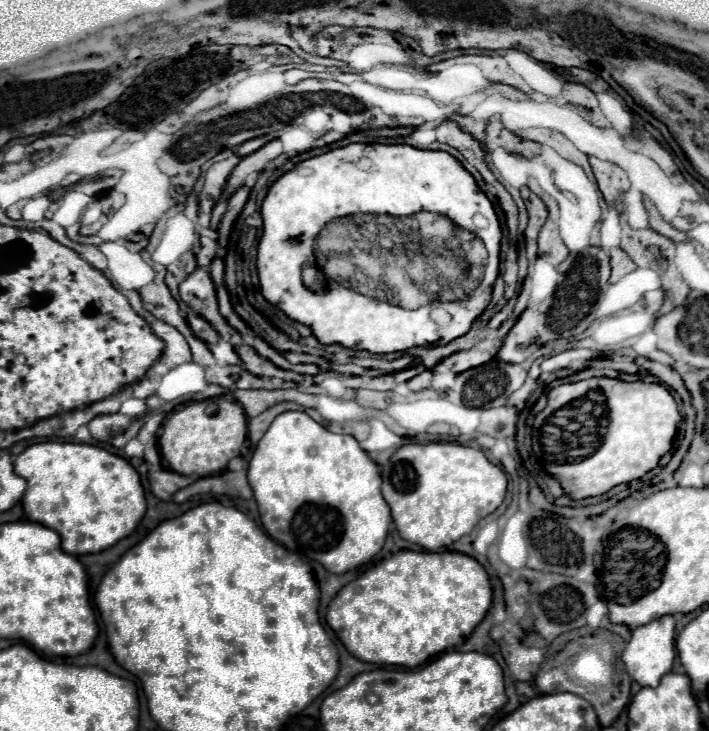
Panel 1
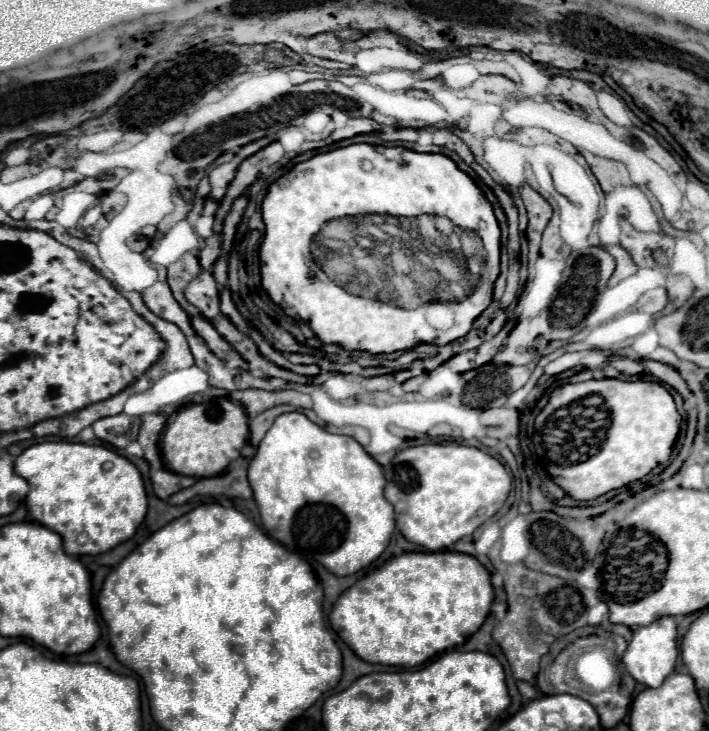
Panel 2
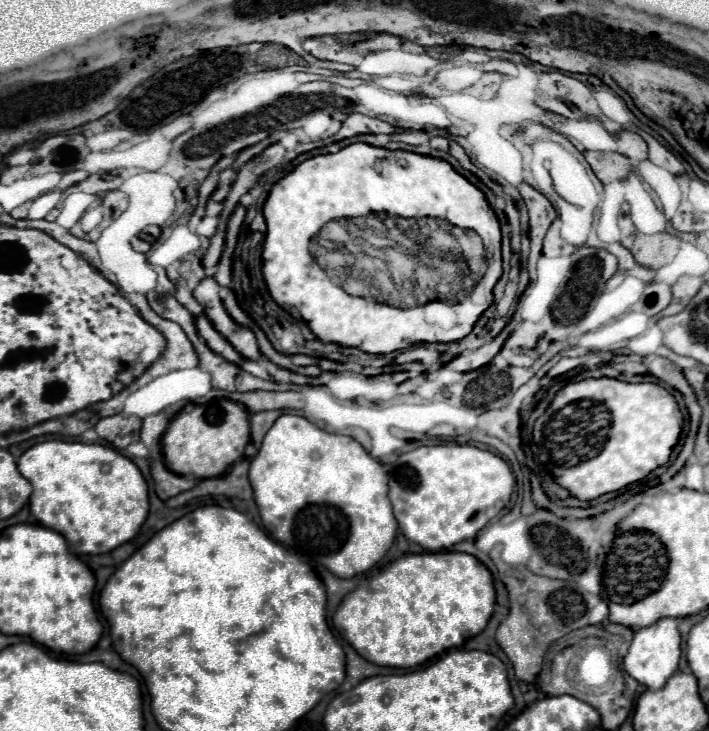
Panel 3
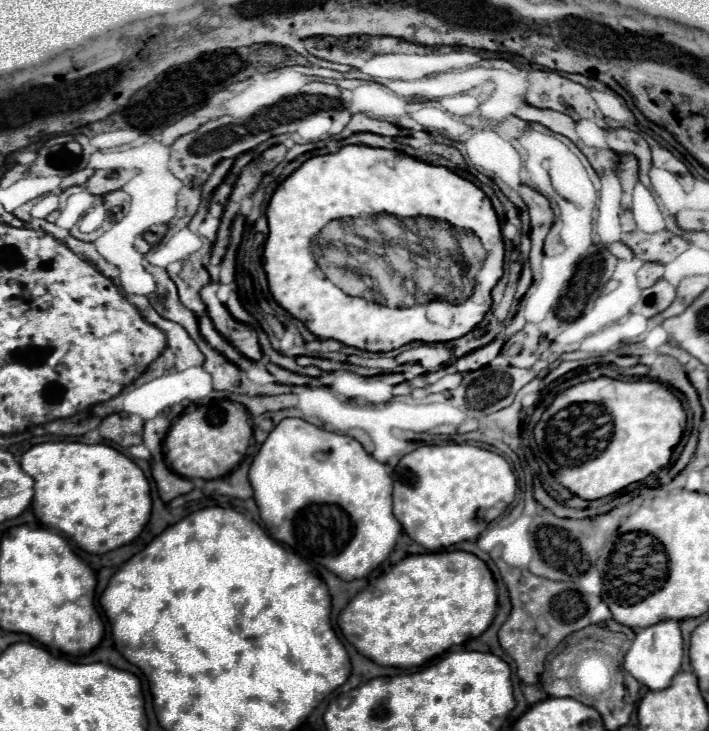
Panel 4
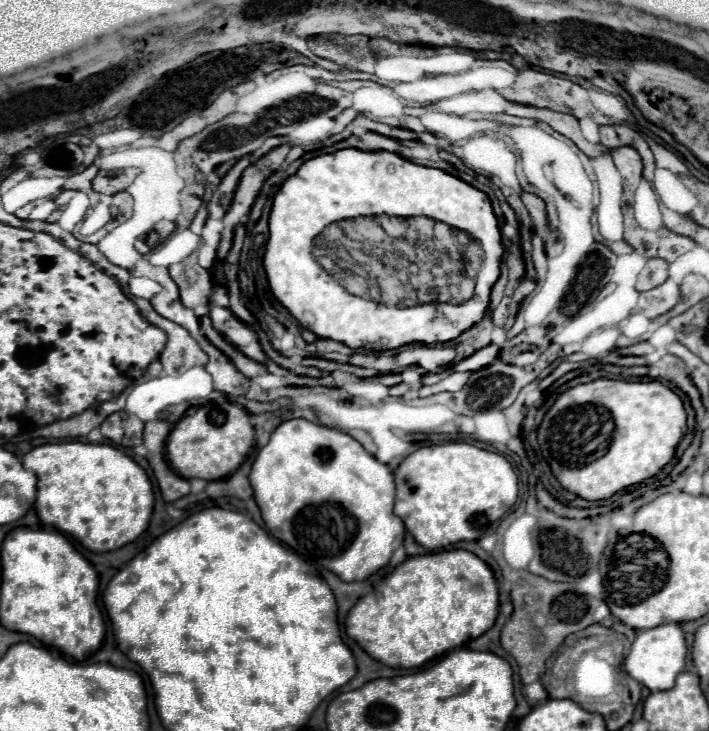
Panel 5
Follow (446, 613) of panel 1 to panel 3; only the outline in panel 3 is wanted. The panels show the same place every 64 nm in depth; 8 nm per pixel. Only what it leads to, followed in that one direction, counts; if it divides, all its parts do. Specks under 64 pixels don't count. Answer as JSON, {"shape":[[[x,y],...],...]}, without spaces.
{"shape":[[[436,552],[436,554],[404,554],[400,558],[396,558],[394,562],[388,564],[388,568],[376,576],[370,576],[368,580],[364,580],[356,590],[352,590],[338,606],[338,610],[332,616],[332,624],[338,630],[338,634],[368,662],[374,662],[378,666],[392,666],[392,668],[412,668],[412,666],[420,666],[424,662],[428,662],[430,658],[439,656],[448,648],[458,648],[462,646],[468,638],[476,636],[478,632],[484,630],[484,626],[488,624],[492,610],[496,604],[496,592],[494,592],[494,584],[492,584],[492,574],[488,572],[488,568],[484,564],[480,564],[472,554],[464,554],[464,552]]]}

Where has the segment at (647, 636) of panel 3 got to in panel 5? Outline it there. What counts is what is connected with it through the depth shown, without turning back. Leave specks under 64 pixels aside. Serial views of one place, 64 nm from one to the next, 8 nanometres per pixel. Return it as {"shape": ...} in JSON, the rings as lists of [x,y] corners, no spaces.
{"shape":[[[660,624],[656,628],[650,630],[640,630],[630,654],[624,660],[624,670],[638,680],[640,684],[644,684],[646,688],[654,690],[668,690],[672,688],[676,676],[684,670],[684,662],[686,662],[686,642],[684,642],[684,632],[680,630],[680,624]]]}

